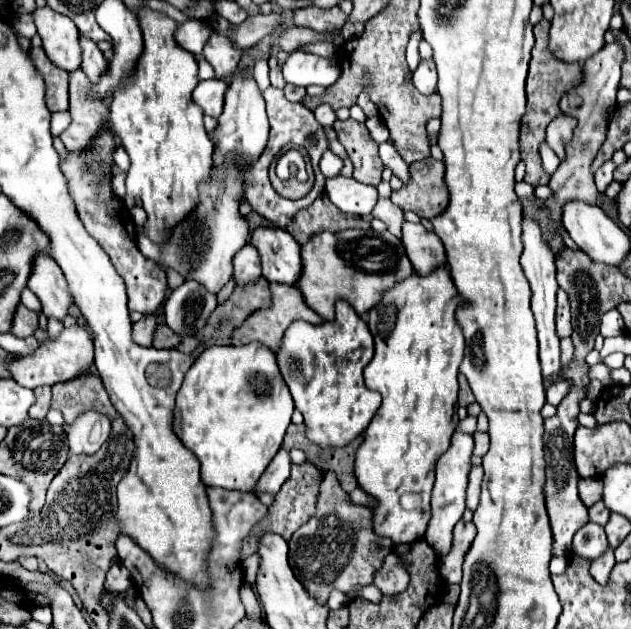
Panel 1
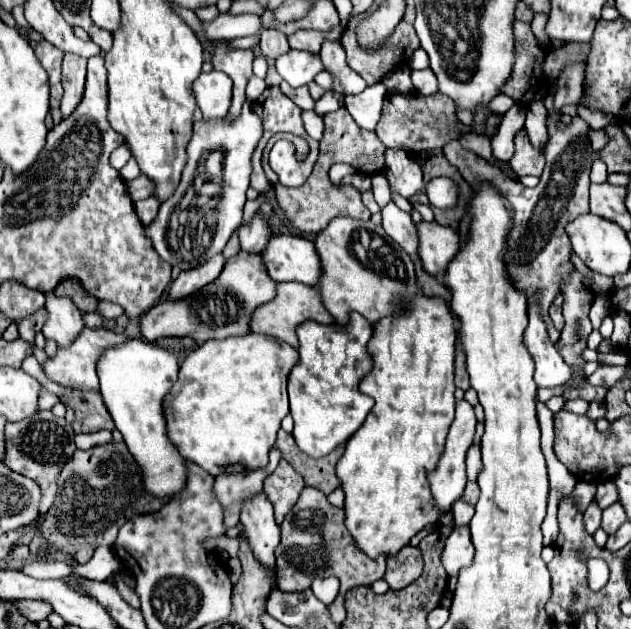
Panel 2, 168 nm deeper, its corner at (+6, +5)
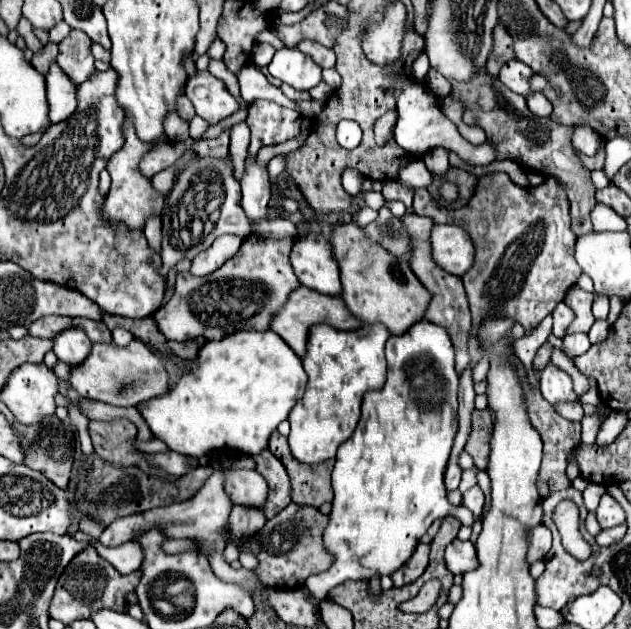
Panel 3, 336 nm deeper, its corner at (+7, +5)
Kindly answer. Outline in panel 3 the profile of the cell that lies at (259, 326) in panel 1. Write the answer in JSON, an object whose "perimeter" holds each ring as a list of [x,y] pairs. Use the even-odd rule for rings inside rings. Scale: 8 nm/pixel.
{"perimeter":[[[299,286],[291,296],[289,296],[289,302],[279,310],[279,314],[273,318],[271,322],[271,328],[273,332],[277,332],[301,358],[305,356],[307,352],[307,336],[309,336],[309,328],[315,326],[315,324],[329,324],[333,328],[339,328],[339,330],[355,330],[355,328],[361,328],[361,320],[357,318],[355,322],[355,316],[347,310],[345,302],[339,298],[339,296],[327,296],[327,294],[319,294],[315,290],[309,290],[305,286]]]}

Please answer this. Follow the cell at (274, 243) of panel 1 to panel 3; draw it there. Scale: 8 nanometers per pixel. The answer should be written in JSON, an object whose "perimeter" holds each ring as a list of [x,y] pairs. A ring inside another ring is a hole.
{"perimeter":[[[307,234],[297,238],[293,252],[291,252],[291,266],[299,278],[299,282],[311,290],[317,290],[321,294],[329,296],[341,296],[341,280],[339,280],[339,264],[333,256],[333,246],[323,234]]]}

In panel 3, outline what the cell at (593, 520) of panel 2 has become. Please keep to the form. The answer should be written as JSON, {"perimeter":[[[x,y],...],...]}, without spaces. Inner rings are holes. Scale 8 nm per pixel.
{"perimeter":[[[589,482],[589,486],[583,490],[583,502],[585,502],[585,508],[587,508],[589,512],[595,512],[597,502],[599,502],[599,498],[601,498],[603,494],[605,494],[605,488],[603,488],[603,486]]]}

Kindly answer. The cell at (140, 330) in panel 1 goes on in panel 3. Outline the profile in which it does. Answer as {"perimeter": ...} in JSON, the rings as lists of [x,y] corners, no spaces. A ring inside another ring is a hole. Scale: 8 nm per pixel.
{"perimeter":[[[247,236],[239,252],[213,274],[193,276],[191,272],[177,272],[173,298],[153,314],[159,330],[167,340],[177,342],[199,336],[221,340],[239,330],[269,330],[273,316],[287,302],[289,294],[301,286],[289,262],[293,244],[295,238]]]}

